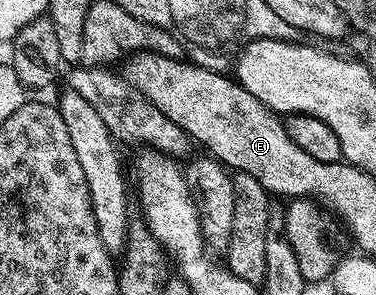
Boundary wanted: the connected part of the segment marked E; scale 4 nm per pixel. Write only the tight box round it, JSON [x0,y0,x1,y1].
[126,53,312,198]

